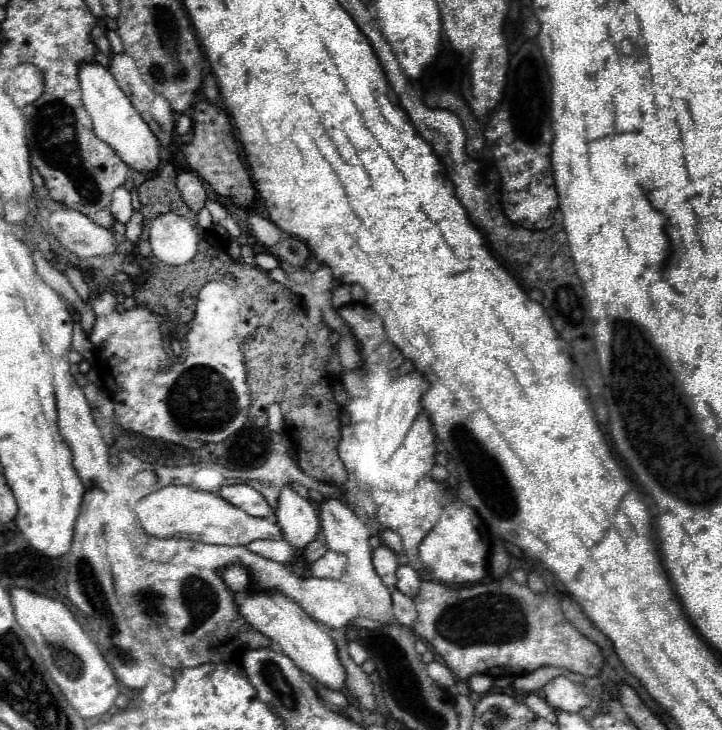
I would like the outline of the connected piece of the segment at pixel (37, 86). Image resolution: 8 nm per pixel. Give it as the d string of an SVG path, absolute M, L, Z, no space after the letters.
M18 64L10 70L6 80L6 92L12 96L12 102L18 108L32 104L44 90L44 76L32 64Z

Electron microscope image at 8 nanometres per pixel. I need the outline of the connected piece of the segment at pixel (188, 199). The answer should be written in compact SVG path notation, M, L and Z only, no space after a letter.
M178 170L176 186L182 194L182 200L188 204L188 208L198 214L204 208L204 202L206 202L204 182L190 170Z

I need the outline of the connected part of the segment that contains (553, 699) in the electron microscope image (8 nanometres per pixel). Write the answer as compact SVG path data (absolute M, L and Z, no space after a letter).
M558 676L548 682L542 694L552 710L560 708L562 712L580 712L584 706L590 704L590 698L566 676Z

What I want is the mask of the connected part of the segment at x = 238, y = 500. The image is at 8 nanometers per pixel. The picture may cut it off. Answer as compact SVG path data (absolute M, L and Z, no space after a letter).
M236 484L236 486L224 486L218 492L224 500L228 500L230 504L242 508L244 512L248 512L250 516L260 516L260 518L268 518L274 510L270 508L270 504L266 502L266 498L254 490L248 484Z

